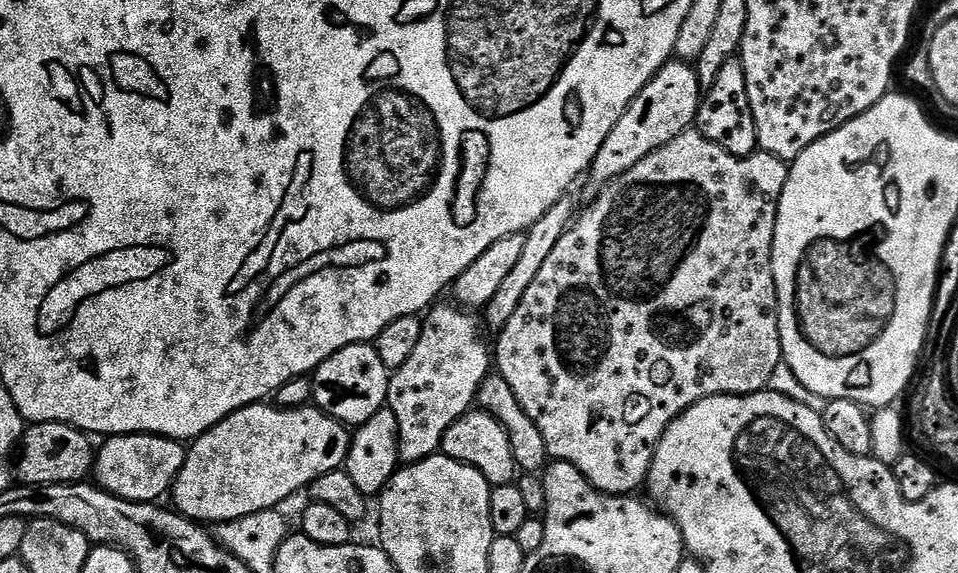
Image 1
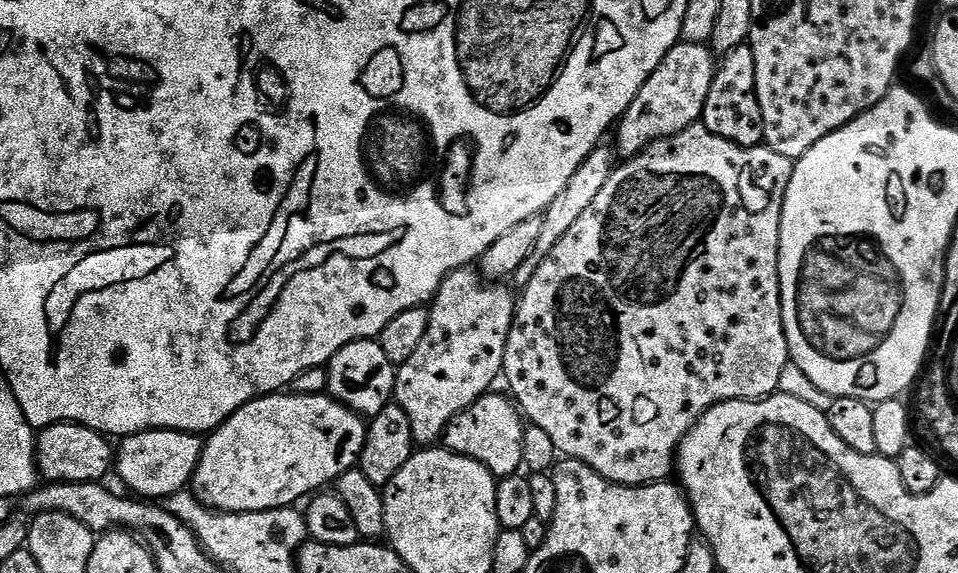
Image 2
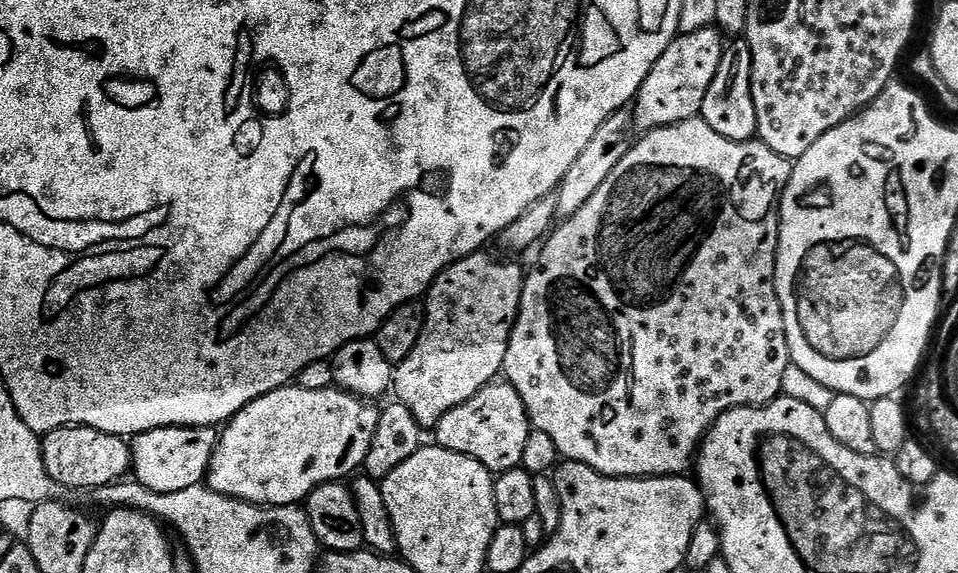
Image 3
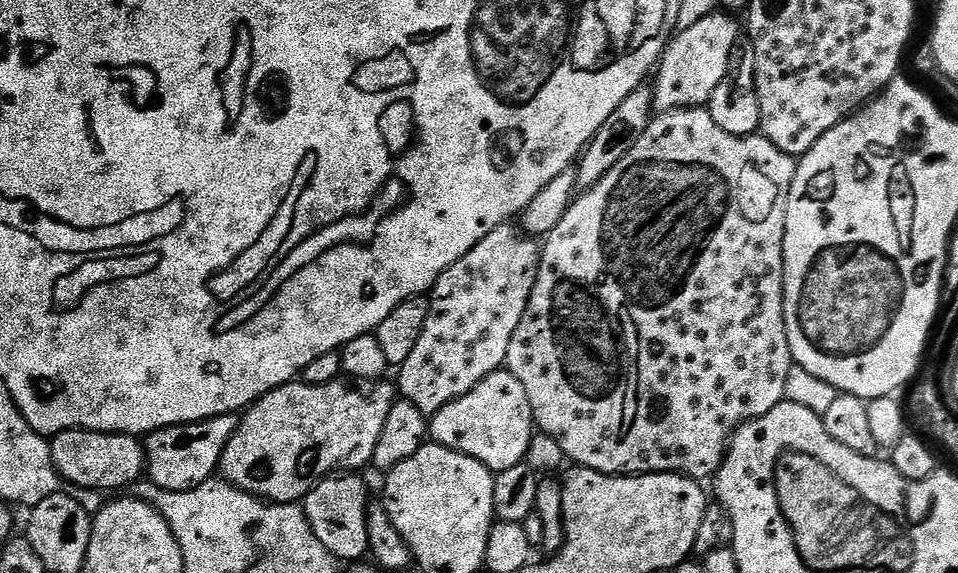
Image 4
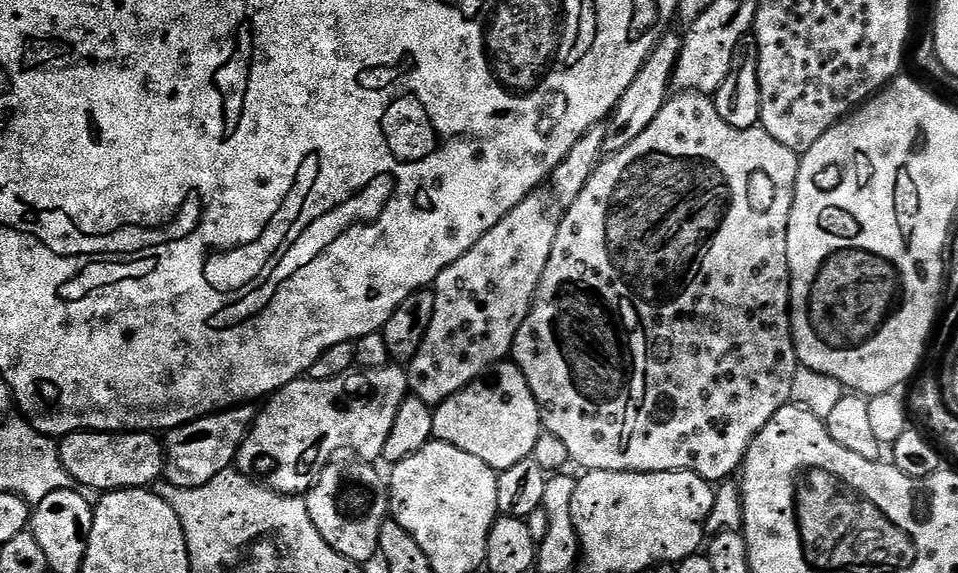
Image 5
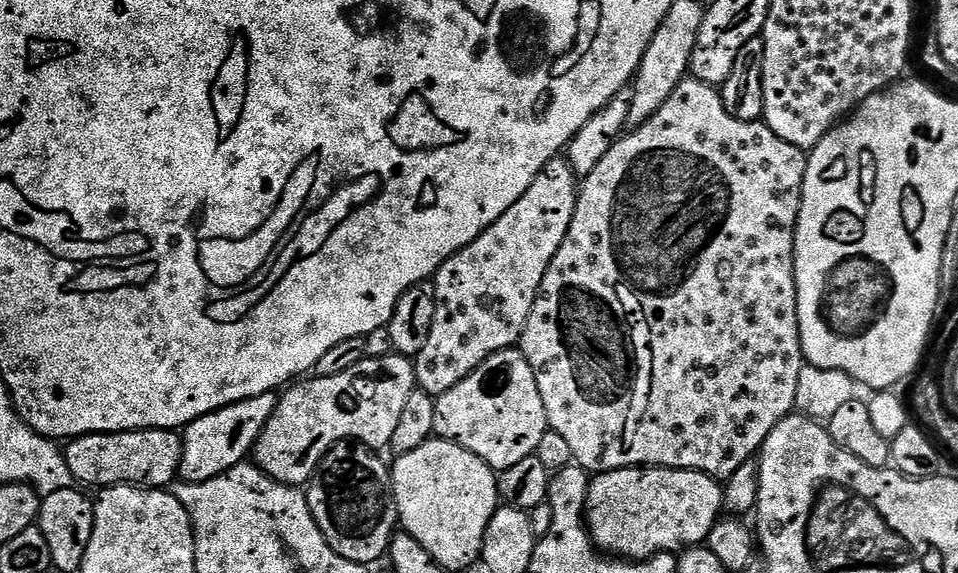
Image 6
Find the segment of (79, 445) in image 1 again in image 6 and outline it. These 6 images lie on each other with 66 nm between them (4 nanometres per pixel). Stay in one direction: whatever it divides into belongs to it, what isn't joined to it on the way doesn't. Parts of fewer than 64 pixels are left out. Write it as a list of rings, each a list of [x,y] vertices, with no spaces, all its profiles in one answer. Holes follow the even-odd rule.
[[[143,428],[141,432],[91,432],[89,436],[78,436],[67,441],[64,448],[64,457],[66,458],[66,466],[70,466],[70,474],[73,481],[77,485],[85,486],[89,484],[95,490],[103,490],[105,488],[112,488],[115,484],[130,484],[142,488],[162,488],[167,489],[179,477],[180,463],[182,462],[182,450],[184,449],[184,441],[181,433],[176,430],[169,430],[167,428]]]

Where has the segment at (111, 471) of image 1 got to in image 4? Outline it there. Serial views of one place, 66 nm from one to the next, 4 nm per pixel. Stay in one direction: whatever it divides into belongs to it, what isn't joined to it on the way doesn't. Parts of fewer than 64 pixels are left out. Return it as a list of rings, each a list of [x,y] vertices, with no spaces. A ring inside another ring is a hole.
[[[235,415],[215,416],[213,420],[199,420],[193,424],[177,424],[175,428],[159,428],[146,440],[146,476],[162,490],[194,490],[217,475],[226,446],[236,432],[238,420]]]

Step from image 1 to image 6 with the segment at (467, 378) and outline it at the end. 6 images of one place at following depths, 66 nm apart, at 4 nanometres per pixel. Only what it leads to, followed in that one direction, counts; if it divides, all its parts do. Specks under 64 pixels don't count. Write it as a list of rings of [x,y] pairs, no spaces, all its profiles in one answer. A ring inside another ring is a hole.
[[[564,158],[552,160],[517,204],[506,210],[506,214],[498,222],[491,224],[470,246],[456,252],[437,270],[434,277],[434,326],[430,330],[430,339],[426,346],[422,346],[422,354],[414,358],[419,391],[430,394],[433,398],[442,396],[481,368],[496,352],[507,352],[519,345],[532,307],[536,304],[542,278],[554,254],[558,254],[566,238],[566,230],[570,230],[577,195],[578,177],[573,172],[572,165]]]

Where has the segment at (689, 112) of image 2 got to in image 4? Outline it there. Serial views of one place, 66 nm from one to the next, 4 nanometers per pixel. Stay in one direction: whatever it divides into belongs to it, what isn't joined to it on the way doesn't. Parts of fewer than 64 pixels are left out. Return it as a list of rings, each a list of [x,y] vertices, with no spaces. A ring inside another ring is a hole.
[[[717,10],[702,22],[681,28],[668,41],[660,63],[654,72],[656,84],[651,85],[652,107],[657,113],[674,112],[679,108],[698,108],[707,105],[708,99],[718,90],[718,82],[726,78],[730,54],[741,39],[742,28],[736,25],[737,17]]]

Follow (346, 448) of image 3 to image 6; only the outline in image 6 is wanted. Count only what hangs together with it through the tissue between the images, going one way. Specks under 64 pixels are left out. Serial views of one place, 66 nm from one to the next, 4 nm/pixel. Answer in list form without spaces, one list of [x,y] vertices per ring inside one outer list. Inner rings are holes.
[[[395,354],[359,360],[353,368],[342,374],[313,375],[311,378],[301,379],[283,393],[285,396],[281,395],[277,399],[274,414],[268,419],[262,434],[256,440],[254,463],[271,480],[289,486],[304,486],[315,474],[316,467],[323,462],[324,455],[339,440],[360,440],[356,442],[369,450],[387,449],[394,438],[398,421],[402,418],[402,410],[406,410],[406,402],[410,402],[410,394],[417,391],[417,388],[415,363],[407,356]]]

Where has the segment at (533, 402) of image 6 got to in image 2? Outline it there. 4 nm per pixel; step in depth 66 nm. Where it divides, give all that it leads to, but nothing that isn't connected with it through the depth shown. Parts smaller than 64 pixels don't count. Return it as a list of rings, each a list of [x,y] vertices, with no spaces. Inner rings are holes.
[[[489,394],[478,398],[471,406],[459,412],[448,423],[442,437],[443,447],[447,448],[449,452],[457,452],[459,456],[465,456],[482,466],[486,466],[486,470],[490,470],[493,476],[497,478],[517,475],[524,464],[524,434],[526,424],[522,419],[521,413],[518,411],[517,405],[507,395],[504,396]]]

